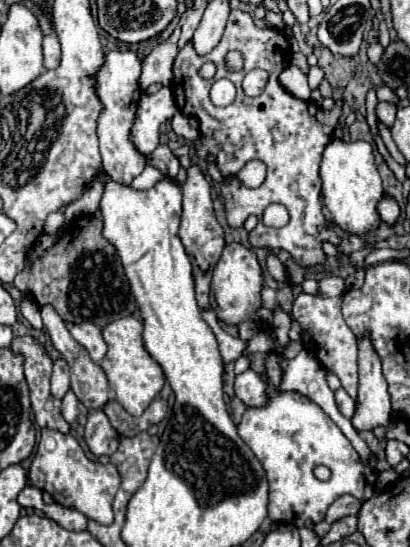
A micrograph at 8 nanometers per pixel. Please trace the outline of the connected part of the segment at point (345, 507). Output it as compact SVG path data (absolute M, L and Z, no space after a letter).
M343 494L339 496L327 510L327 516L325 520L329 524L333 524L335 520L341 520L345 516L351 516L351 514L359 514L359 508L361 508L361 502L357 498L353 498L351 494Z

